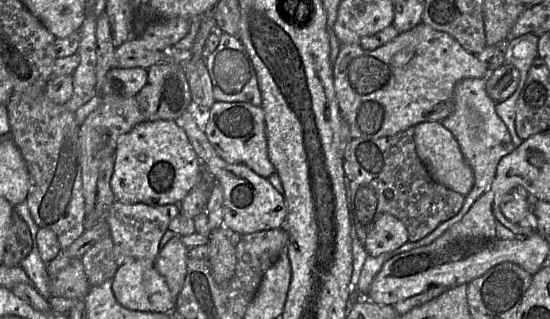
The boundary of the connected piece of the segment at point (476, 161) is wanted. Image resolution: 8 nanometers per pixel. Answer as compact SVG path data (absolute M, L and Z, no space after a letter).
M465 78L457 82L454 90L454 110L449 117L441 121L443 126L456 138L464 158L469 163L474 173L474 185L470 193L464 196L462 208L457 214L439 224L424 238L416 242L407 241L407 243L403 244L395 251L387 252L377 257L368 255L361 271L358 286L355 285L358 294L367 291L369 283L373 282L387 260L398 254L431 244L447 229L460 221L463 216L468 213L476 200L491 186L499 161L516 148L512 142L507 126L496 112L496 102L492 100L486 92L485 84L485 78Z

